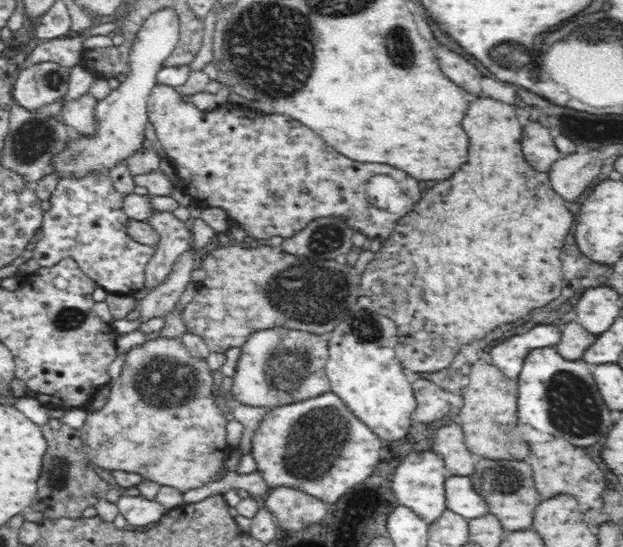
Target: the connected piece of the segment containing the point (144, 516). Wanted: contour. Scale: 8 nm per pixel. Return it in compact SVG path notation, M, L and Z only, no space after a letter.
M120 496L116 502L119 513L126 519L128 525L144 527L156 523L166 516L168 509L160 505L155 499L147 500L140 496Z

